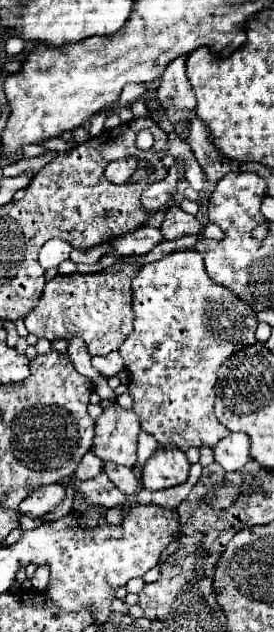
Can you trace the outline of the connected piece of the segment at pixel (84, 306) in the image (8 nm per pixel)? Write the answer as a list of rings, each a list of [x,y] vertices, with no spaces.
[[[124,263],[90,275],[56,275],[46,283],[38,305],[26,315],[26,329],[48,341],[80,337],[90,355],[106,355],[120,349],[132,331],[132,289],[130,283],[138,275],[140,265]]]

